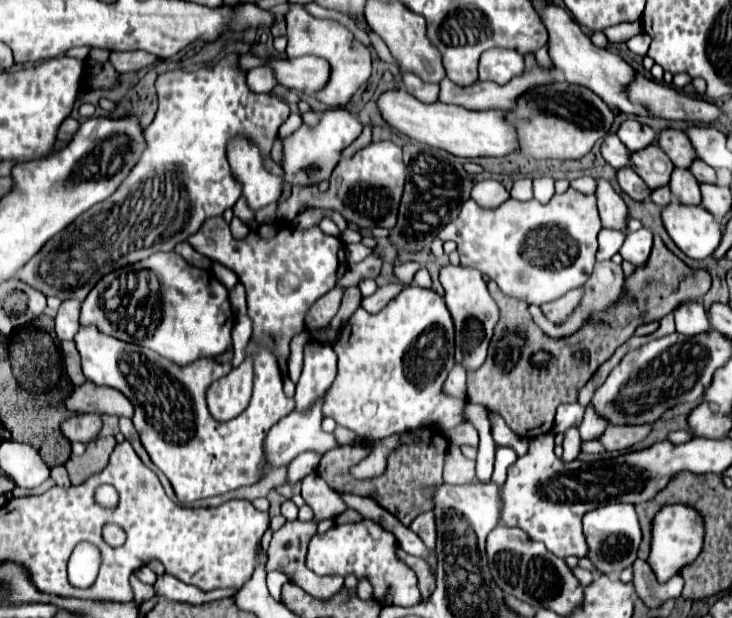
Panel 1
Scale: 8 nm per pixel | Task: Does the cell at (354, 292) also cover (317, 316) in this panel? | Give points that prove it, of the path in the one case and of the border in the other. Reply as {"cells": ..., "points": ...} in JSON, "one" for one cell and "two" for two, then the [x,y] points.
{"cells":"two","points":[[328,328],[328,325],[330,325],[332,319],[336,316],[336,313],[339,311],[340,303],[345,289]]}

